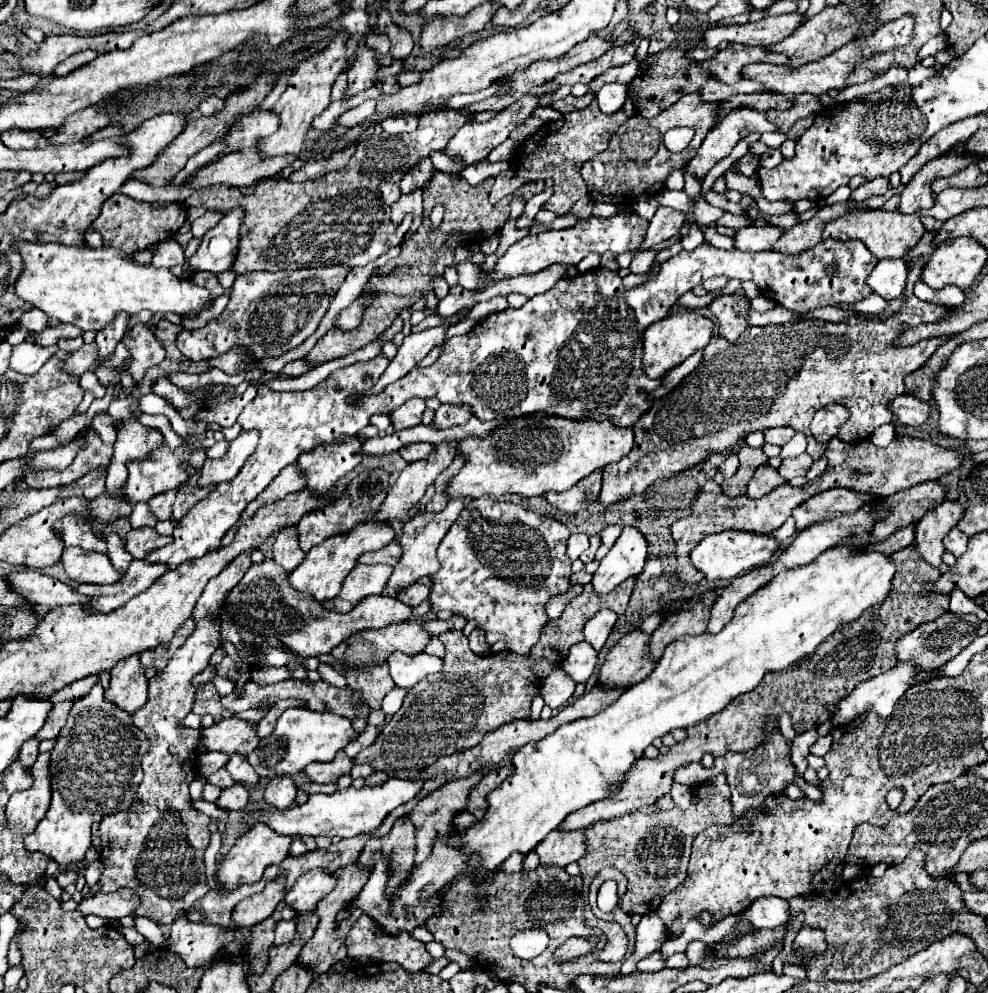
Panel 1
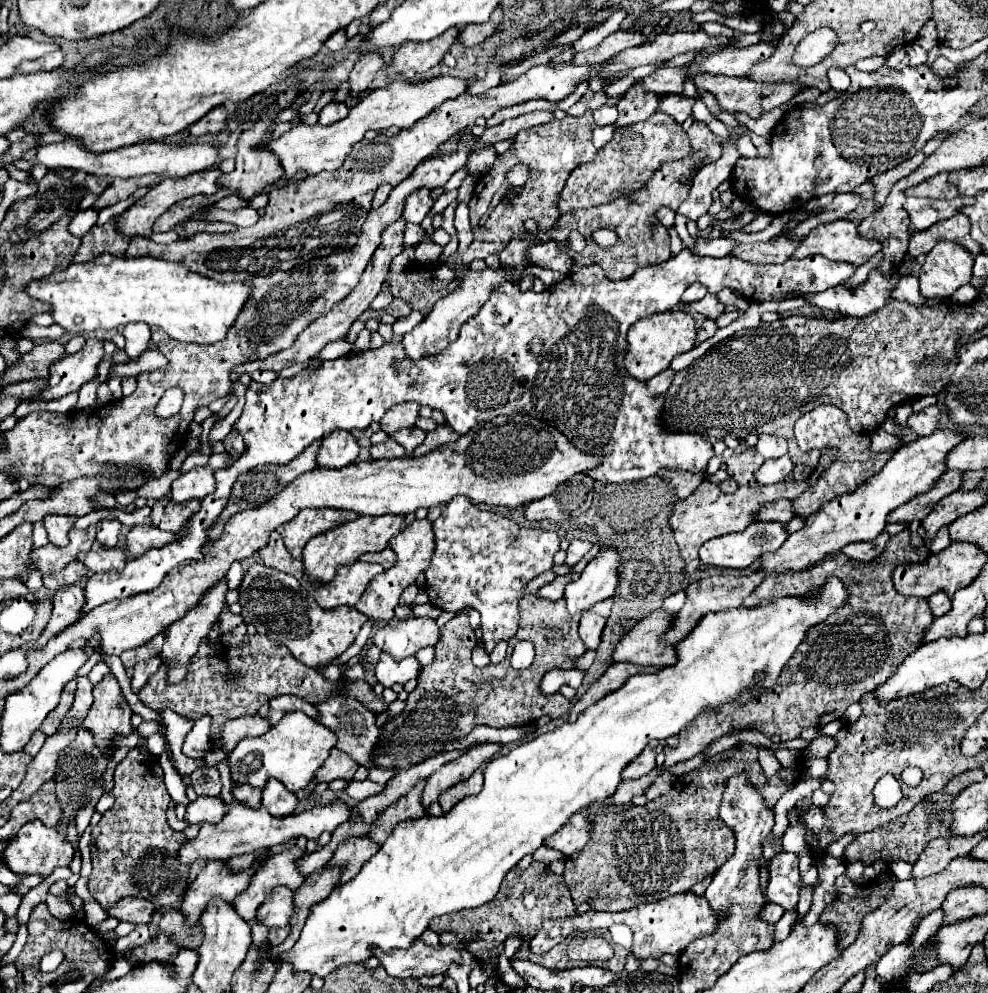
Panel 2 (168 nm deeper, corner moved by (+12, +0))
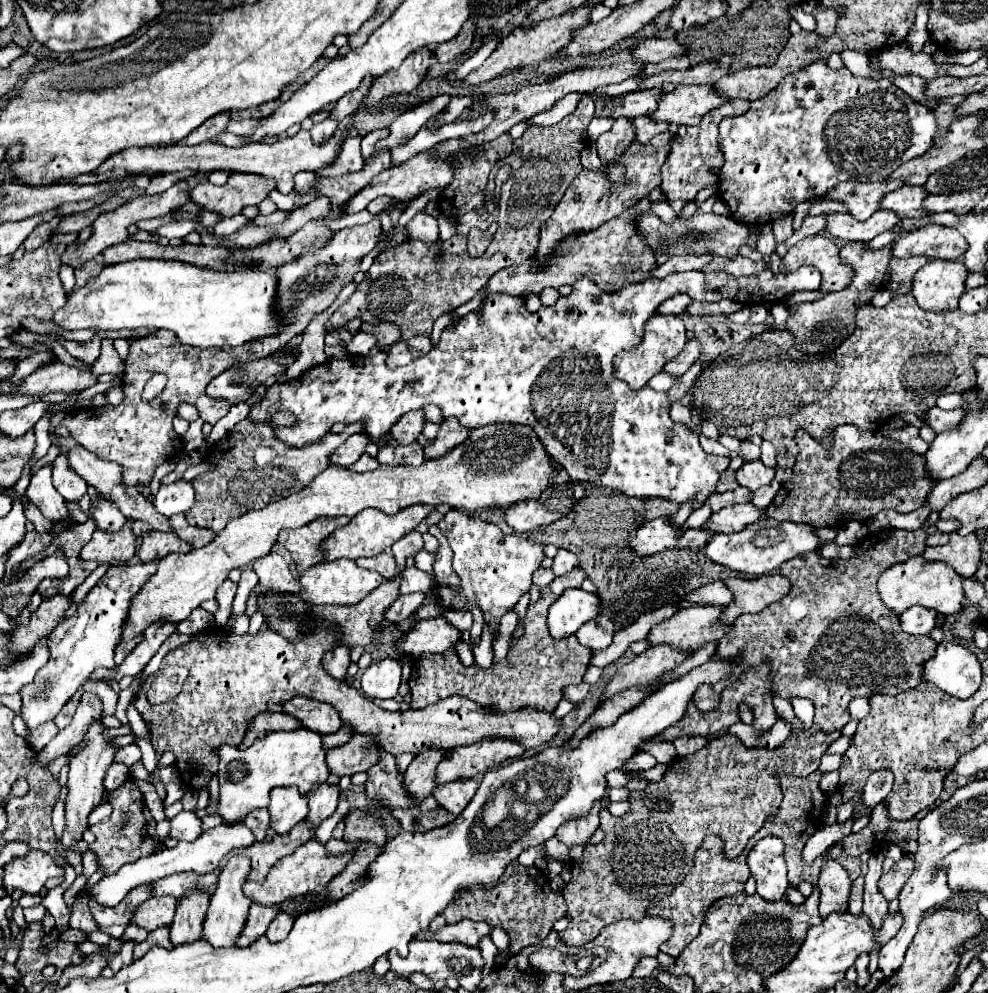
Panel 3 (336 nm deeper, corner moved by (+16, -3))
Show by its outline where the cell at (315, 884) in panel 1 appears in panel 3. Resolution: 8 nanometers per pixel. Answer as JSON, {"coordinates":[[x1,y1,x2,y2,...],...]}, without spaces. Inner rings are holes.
{"coordinates":[[252,905,248,911,248,921,246,927,242,931,242,937,238,939,240,947,244,945,252,945,256,939,264,937,268,925,272,923,272,919,280,913,280,907,262,907,262,905]]}

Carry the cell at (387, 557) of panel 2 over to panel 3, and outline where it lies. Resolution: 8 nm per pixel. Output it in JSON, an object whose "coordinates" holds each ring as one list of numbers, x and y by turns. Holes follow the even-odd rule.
{"coordinates":[[380,553,376,557,360,557,360,559,356,559,356,563,358,563,358,567,378,571,386,579,390,579,390,577,394,577,398,573,392,553]]}

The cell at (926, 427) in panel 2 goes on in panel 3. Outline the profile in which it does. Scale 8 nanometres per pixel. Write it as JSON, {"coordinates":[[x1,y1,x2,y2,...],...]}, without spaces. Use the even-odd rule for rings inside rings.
{"coordinates":[[932,407,924,419,926,419,926,425,930,425,930,427,934,429,934,433,942,433,942,431,946,431,946,429,956,427,956,425,962,421,964,415,966,415,966,413,964,413,962,409,944,411,944,409]]}

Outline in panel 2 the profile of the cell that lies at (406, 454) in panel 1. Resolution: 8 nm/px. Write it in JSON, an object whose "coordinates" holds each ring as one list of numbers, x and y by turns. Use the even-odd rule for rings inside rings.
{"coordinates":[[386,440,382,444,376,444,370,448,370,458,372,460,380,460,380,458,400,458,404,456,404,448,400,448,400,444,396,444,394,440]]}

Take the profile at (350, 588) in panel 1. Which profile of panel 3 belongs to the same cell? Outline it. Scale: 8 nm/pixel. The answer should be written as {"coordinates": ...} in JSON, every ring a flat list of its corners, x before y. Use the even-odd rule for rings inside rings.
{"coordinates":[[336,559,336,561,322,561,318,565,312,565,302,575,302,589,300,597,310,605,356,605,360,603,372,589,384,581,384,577,376,571,360,569,356,561,352,559]]}

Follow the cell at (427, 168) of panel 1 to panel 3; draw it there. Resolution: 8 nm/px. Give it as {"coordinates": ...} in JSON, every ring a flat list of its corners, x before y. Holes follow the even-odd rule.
{"coordinates":[[418,211,410,221,408,221,408,237,410,239,418,239,424,243,436,243,440,241,438,237,438,221,426,213,426,211]]}

